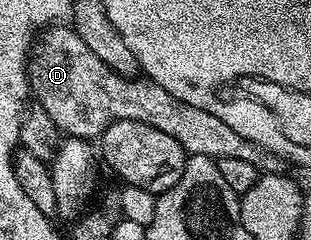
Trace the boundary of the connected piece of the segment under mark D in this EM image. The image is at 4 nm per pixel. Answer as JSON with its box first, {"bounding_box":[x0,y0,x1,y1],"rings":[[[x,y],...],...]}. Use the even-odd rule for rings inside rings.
{"bounding_box":[29,25,280,173],"rings":[[[55,25],[47,33],[43,44],[41,39],[30,60],[29,82],[34,102],[45,109],[49,117],[53,117],[57,129],[64,136],[95,141],[110,123],[119,119],[136,119],[145,125],[153,125],[153,129],[161,129],[161,133],[169,133],[169,137],[173,137],[173,141],[177,141],[188,156],[200,155],[216,161],[237,157],[267,173],[280,170],[278,155],[264,151],[253,141],[241,137],[241,133],[237,133],[237,129],[229,129],[221,117],[213,117],[213,113],[205,113],[205,109],[197,109],[197,105],[189,105],[189,101],[173,97],[161,89],[161,85],[146,77],[127,78],[111,71],[109,65],[105,65],[85,45],[73,26]]]}

